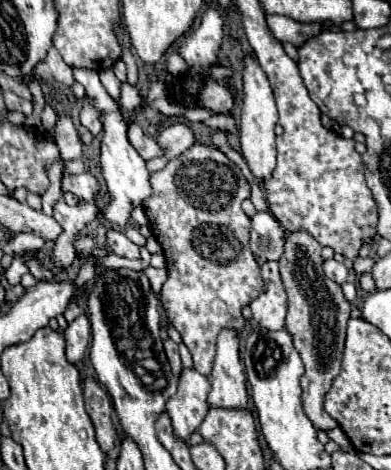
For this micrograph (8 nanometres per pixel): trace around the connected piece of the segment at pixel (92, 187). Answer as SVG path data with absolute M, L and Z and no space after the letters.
M91 173L63 175L61 191L63 191L63 193L71 191L73 195L77 195L77 197L83 199L83 201L89 201L89 197L93 197L93 193L97 193L97 201L101 201L101 207L105 205L105 203L103 203L103 197L101 197L101 193L99 193L99 183L97 183L97 179L95 179Z

